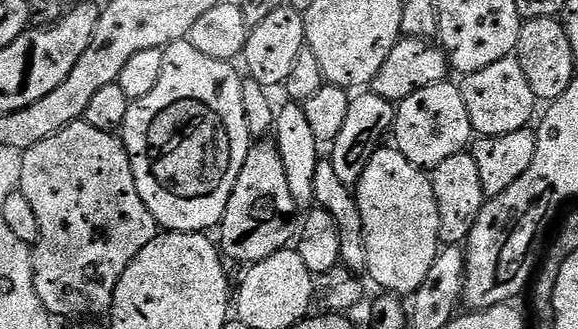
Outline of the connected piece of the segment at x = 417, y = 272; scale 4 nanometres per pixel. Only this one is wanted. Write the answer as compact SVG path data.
M380 148L373 160L369 160L369 168L361 172L361 180L353 188L357 208L361 212L361 224L365 232L365 256L369 260L366 277L372 278L380 291L388 295L410 296L421 288L429 268L433 268L433 260L437 260L441 249L441 216L437 212L437 196L433 196L433 184L428 171L405 160L400 150Z

